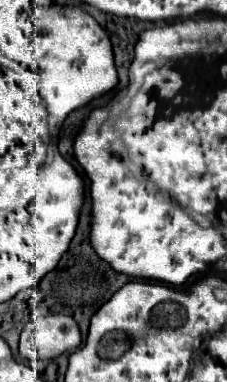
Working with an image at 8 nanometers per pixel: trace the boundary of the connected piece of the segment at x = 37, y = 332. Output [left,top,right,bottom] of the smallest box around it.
[20,315,82,365]

